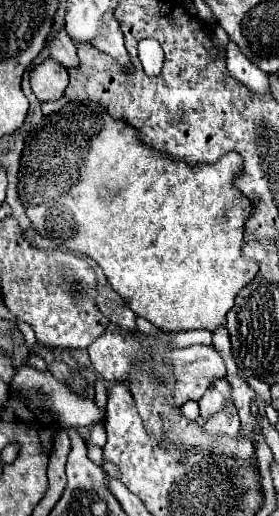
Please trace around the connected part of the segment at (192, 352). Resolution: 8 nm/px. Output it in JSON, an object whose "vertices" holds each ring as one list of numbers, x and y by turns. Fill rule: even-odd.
{"vertices":[[193,345,187,349,177,349,165,365,173,365,175,407,181,407,189,399,197,401,217,377,225,377,225,363,213,347]]}

